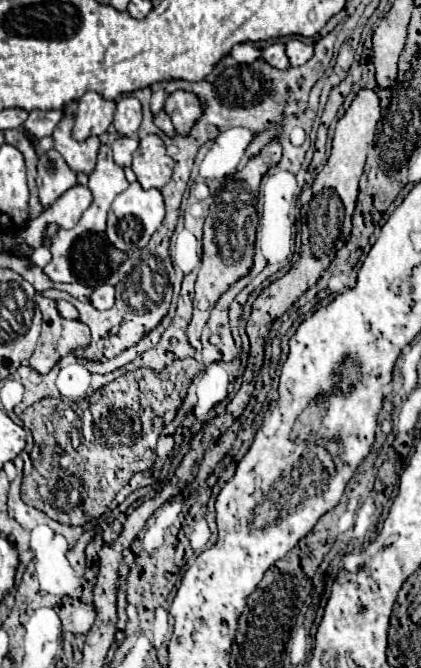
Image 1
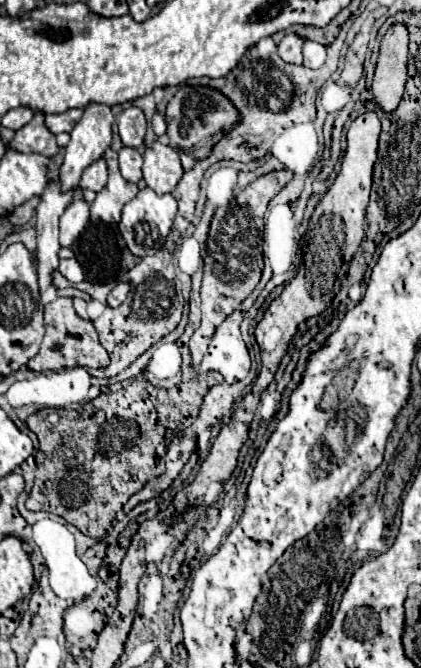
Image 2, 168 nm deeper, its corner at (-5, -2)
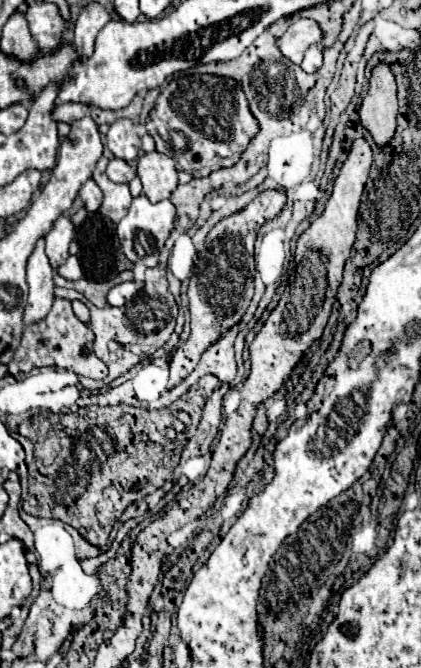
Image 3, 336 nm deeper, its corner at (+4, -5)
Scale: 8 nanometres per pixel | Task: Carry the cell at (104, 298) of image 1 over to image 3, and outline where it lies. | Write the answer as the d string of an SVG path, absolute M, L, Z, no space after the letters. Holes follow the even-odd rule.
M138 281L120 283L118 287L114 287L114 289L108 293L108 303L114 305L114 307L122 307L122 305L128 303L142 287L144 287L144 283L138 283Z

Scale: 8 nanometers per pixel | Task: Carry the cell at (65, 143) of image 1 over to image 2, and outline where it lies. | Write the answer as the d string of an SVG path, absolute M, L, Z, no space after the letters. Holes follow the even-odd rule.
M99 158L89 168L83 170L79 188L89 188L93 192L99 192L99 188L103 188L105 184L107 184L107 166L105 166L105 158Z

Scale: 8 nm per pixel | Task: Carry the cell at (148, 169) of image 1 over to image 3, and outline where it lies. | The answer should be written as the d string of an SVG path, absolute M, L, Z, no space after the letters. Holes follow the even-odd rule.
M158 151L146 153L138 159L138 177L144 185L144 195L152 201L164 201L178 187L178 171L172 157Z

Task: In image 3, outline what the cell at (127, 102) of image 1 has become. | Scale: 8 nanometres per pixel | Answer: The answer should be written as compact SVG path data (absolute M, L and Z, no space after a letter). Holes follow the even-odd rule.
M118 119L110 125L110 131L106 133L108 149L114 153L114 157L124 161L134 161L140 151L140 137L134 131L134 123L130 119Z

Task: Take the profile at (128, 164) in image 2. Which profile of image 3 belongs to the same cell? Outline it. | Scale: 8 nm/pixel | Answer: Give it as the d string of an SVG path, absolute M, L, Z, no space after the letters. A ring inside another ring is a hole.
M112 159L108 163L108 169L106 169L106 175L110 177L110 181L114 183L130 183L134 177L136 177L136 171L122 159Z

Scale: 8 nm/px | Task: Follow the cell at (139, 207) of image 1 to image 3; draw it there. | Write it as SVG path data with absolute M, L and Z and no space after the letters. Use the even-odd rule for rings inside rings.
M140 195L132 201L128 215L118 223L118 237L124 249L124 255L132 263L142 263L146 267L156 267L158 255L170 237L174 229L174 219L176 219L176 207L166 199L160 203L150 203L146 195Z

